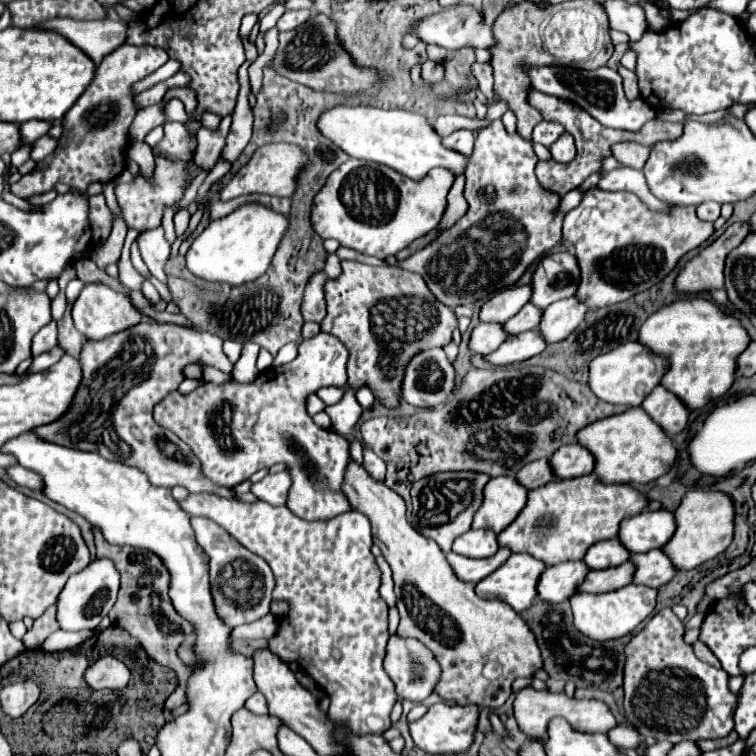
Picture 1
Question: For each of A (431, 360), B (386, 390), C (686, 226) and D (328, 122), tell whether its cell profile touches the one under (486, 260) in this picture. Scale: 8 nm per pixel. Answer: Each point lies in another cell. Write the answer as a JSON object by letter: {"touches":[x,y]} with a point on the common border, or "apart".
{"A":"apart","B":{"touches":[426,285]},"C":{"touches":[562,227]},"D":{"touches":[467,165]}}

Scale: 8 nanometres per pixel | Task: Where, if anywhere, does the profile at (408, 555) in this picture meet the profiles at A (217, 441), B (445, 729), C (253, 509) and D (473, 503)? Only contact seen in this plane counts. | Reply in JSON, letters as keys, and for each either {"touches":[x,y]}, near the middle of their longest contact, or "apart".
{"A":{"touches":[342,483]},"B":{"touches":[460,704]},"C":{"touches":[368,521]},"D":{"touches":[426,536]}}

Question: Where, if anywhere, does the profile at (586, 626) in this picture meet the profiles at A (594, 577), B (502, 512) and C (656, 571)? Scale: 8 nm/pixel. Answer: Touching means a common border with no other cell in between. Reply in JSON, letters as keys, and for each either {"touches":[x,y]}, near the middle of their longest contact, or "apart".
{"A":{"touches":[603,592]},"B":"apart","C":{"touches":[644,585]}}

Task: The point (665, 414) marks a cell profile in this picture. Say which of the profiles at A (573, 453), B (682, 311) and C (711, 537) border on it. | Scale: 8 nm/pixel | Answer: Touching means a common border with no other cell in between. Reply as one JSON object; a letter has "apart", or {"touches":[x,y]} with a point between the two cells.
{"A":"apart","B":{"touches":[675,396]},"C":"apart"}

